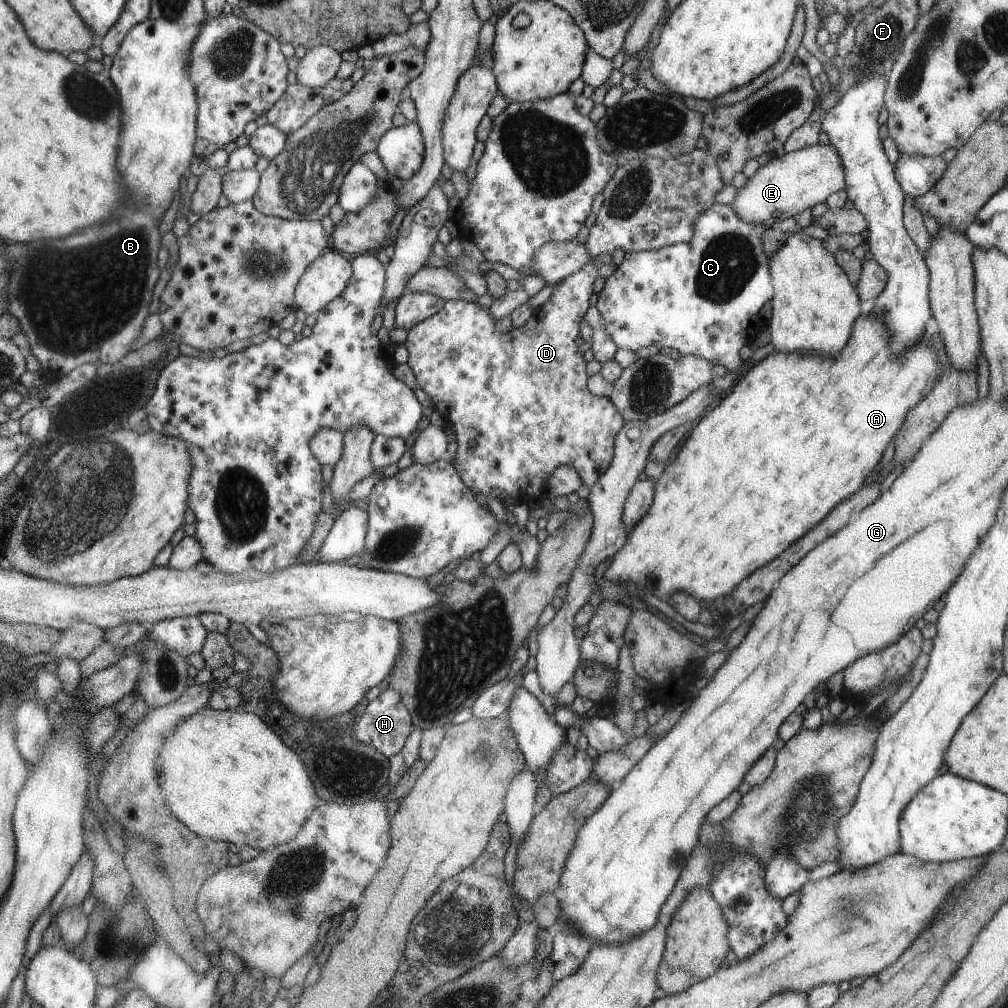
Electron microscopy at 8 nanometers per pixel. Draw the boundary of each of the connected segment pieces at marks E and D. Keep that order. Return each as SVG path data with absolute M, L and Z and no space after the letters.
M819 143L803 148L799 151L785 153L783 156L774 157L772 160L760 166L754 176L748 178L745 185L736 190L736 196L730 208L735 209L736 216L747 221L748 224L762 224L765 227L777 227L778 222L784 218L790 218L800 214L806 208L812 208L825 200L835 192L846 187L846 174L843 172L843 163L840 153L834 146L822 146Z
M588 263L582 266L578 272L568 275L556 284L546 303L533 310L530 320L524 326L520 326L520 328L512 327L508 332L500 332L495 317L492 316L488 308L482 308L479 304L474 304L474 301L452 299L446 301L446 306L442 311L436 312L434 316L428 317L408 331L407 339L403 345L409 351L408 366L412 368L420 388L430 396L434 410L438 411L453 427L457 444L456 458L454 458L455 468L459 471L459 475L466 482L468 488L475 494L484 494L486 497L492 496L492 498L500 501L506 500L506 498L514 498L520 504L524 502L524 504L532 506L532 504L538 504L541 499L544 499L542 492L544 492L546 482L551 478L552 472L562 464L573 466L580 473L587 486L591 487L606 474L607 468L614 462L615 439L618 438L626 420L609 396L594 396L590 389L586 388L586 378L589 374L586 374L584 353L578 350L577 343L582 319L595 300L592 284L598 278L598 269L598 266Z

